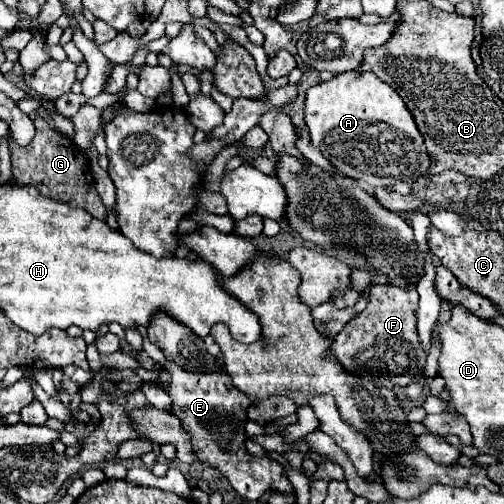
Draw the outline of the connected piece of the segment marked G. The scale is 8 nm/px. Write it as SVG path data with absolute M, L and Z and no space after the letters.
M36 118L34 126L36 126L36 136L28 146L18 146L12 138L8 138L12 154L12 174L16 178L16 184L18 186L32 184L40 190L40 194L48 198L66 202L70 206L82 206L94 218L106 220L106 206L102 204L102 198L96 190L86 154L68 136L50 128L44 118Z

